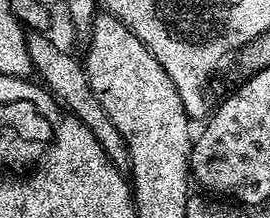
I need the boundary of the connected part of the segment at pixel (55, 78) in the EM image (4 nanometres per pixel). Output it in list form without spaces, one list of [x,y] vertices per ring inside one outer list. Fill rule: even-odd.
[[[31,31],[26,36],[31,67],[37,77],[39,73],[38,80],[42,82],[47,92],[55,98],[60,106],[64,105],[67,108],[64,110],[70,116],[81,119],[81,123],[85,123],[85,127],[89,127],[93,139],[97,139],[97,143],[101,143],[105,155],[109,155],[113,167],[117,167],[117,171],[121,171],[123,177],[130,178],[129,147],[125,143],[125,139],[121,139],[121,131],[117,131],[117,127],[113,127],[113,119],[109,119],[109,115],[105,115],[105,107],[101,107],[97,95],[93,95],[93,87],[89,87],[89,75],[84,62],[82,60],[74,61],[65,50],[58,49],[47,38],[46,32]]]

